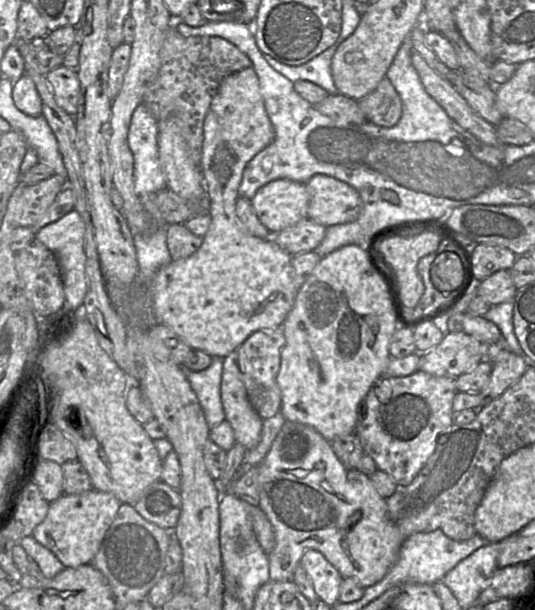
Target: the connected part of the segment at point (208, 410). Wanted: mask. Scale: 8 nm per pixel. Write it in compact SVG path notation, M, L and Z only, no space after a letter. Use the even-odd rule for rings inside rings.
M213 357L211 365L202 371L179 365L199 400L210 430L225 420L220 393L223 359Z

